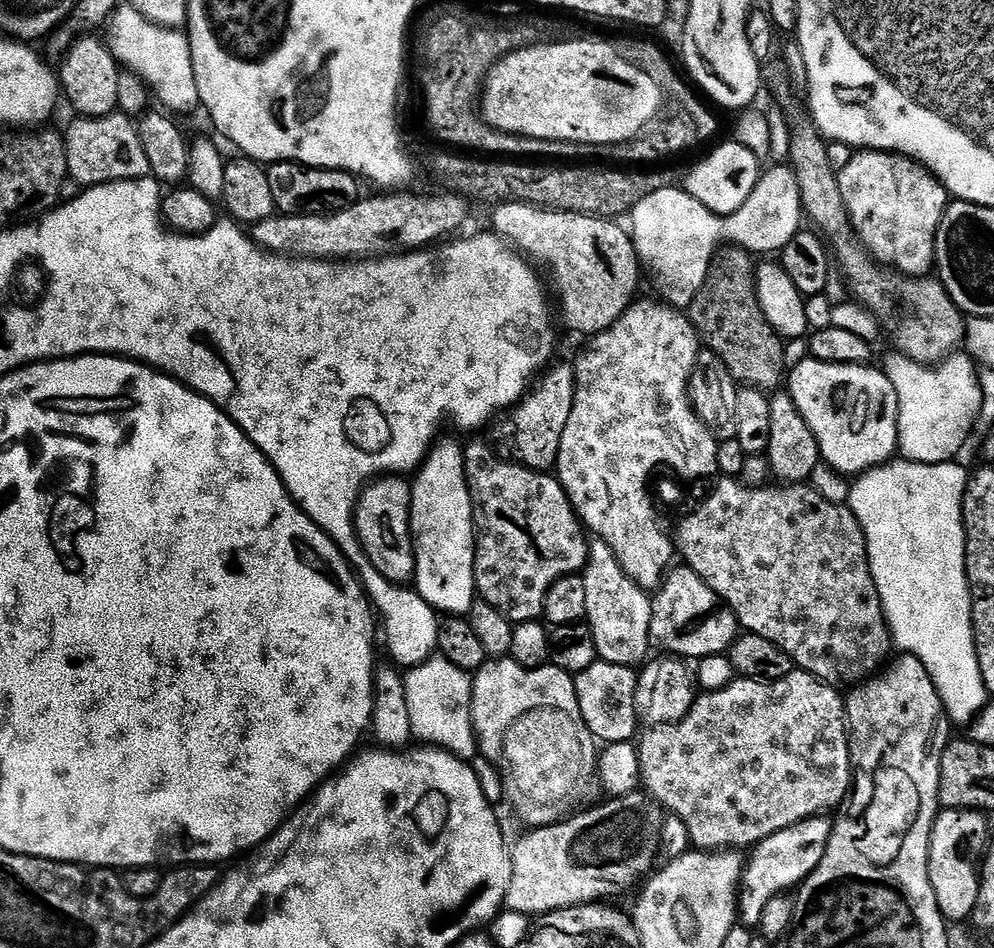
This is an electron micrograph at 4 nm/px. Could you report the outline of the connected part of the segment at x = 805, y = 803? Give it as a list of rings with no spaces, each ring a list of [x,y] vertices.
[[[792,670],[789,676],[784,676],[781,680],[771,680],[757,682],[752,678],[733,678],[728,684],[704,690],[704,693],[701,691],[695,697],[690,711],[682,719],[665,724],[653,724],[644,737],[639,737],[640,780],[643,787],[648,787],[649,794],[664,807],[664,810],[677,815],[685,823],[691,843],[697,849],[723,850],[740,848],[742,844],[755,846],[776,831],[823,813],[826,810],[823,808],[828,808],[831,804],[839,805],[849,795],[854,779],[854,756],[850,751],[850,729],[846,723],[845,697],[839,696],[836,693],[839,691],[833,685],[824,684],[809,672]]]

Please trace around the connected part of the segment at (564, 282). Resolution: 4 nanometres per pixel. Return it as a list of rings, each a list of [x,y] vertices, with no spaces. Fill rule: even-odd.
[[[500,202],[493,208],[496,209],[492,212],[491,231],[507,240],[513,248],[527,254],[543,273],[551,295],[554,300],[556,295],[556,300],[560,303],[560,316],[566,327],[573,328],[576,332],[595,334],[609,328],[627,308],[632,307],[632,295],[636,292],[636,283],[642,277],[642,265],[636,258],[636,247],[632,244],[629,229],[625,225],[623,228],[616,224],[620,222],[612,218],[587,216],[581,212],[557,212],[551,208],[538,208],[535,204]]]

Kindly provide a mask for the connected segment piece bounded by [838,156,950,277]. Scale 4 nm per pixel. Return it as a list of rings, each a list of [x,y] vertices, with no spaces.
[[[906,156],[906,168],[898,174],[898,186],[880,188],[884,196],[876,196],[872,202],[872,188],[852,188],[852,168],[844,168],[838,172],[840,189],[844,205],[848,211],[848,220],[852,224],[852,231],[870,253],[873,260],[884,266],[891,266],[905,276],[919,277],[929,275],[936,263],[936,231],[944,210],[950,203],[949,193],[944,191],[943,184],[924,167],[923,164],[910,166],[911,156]]]

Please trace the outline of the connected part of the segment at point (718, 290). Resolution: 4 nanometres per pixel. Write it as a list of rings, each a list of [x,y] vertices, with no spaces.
[[[725,246],[716,253],[690,309],[692,325],[703,347],[724,363],[741,385],[757,390],[776,390],[786,376],[785,341],[766,322],[756,293],[756,264],[744,249]]]

